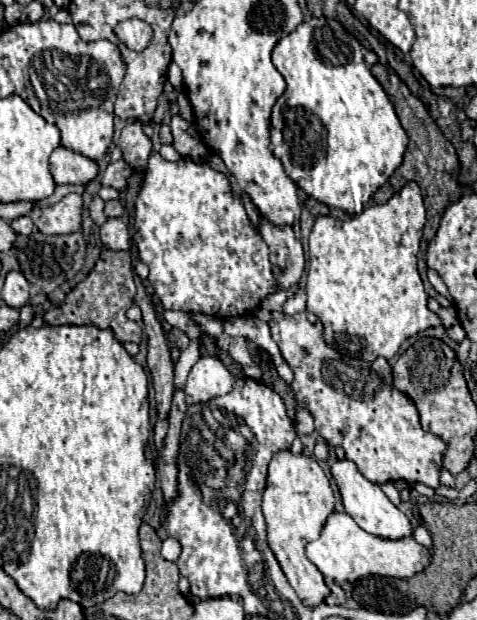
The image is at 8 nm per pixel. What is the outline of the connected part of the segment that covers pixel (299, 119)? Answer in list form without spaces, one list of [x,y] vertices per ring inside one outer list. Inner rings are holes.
[[[322,16],[322,18],[312,18],[312,20],[308,20],[308,22],[302,22],[294,32],[290,32],[288,36],[284,36],[284,38],[276,44],[276,48],[272,50],[272,62],[274,62],[276,70],[278,70],[278,72],[284,76],[284,80],[286,80],[286,90],[284,90],[284,94],[278,98],[276,108],[274,108],[274,114],[280,116],[282,132],[284,132],[284,134],[282,134],[282,132],[270,132],[270,134],[272,134],[272,144],[270,144],[270,148],[272,148],[274,156],[282,160],[286,174],[288,174],[288,176],[296,182],[296,186],[302,188],[308,196],[316,198],[318,202],[324,202],[324,204],[330,206],[330,208],[340,208],[340,210],[344,210],[344,212],[348,212],[348,214],[351,215],[361,214],[368,200],[370,200],[370,196],[372,196],[380,186],[384,186],[384,184],[388,182],[388,178],[394,174],[394,170],[402,164],[402,156],[404,156],[404,150],[406,150],[406,144],[408,144],[408,136],[406,136],[404,128],[400,126],[400,120],[398,120],[398,116],[396,116],[396,112],[394,112],[392,102],[388,100],[388,96],[386,96],[386,92],[382,90],[382,86],[378,84],[378,80],[372,76],[372,72],[370,72],[370,68],[368,68],[368,64],[366,64],[366,60],[364,60],[364,48],[362,48],[362,44],[360,44],[350,32],[346,32],[338,20],[334,20],[334,18],[324,18],[324,16]]]

